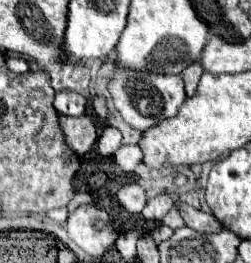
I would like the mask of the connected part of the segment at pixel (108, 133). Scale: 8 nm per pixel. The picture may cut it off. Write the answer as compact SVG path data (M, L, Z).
M105 126L99 140L97 140L97 156L99 158L107 158L111 156L121 144L121 132L113 126Z

